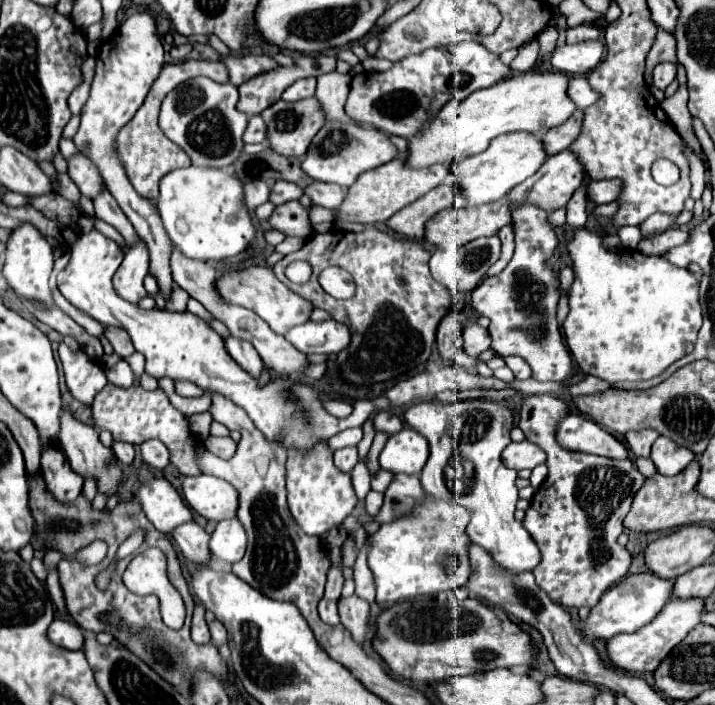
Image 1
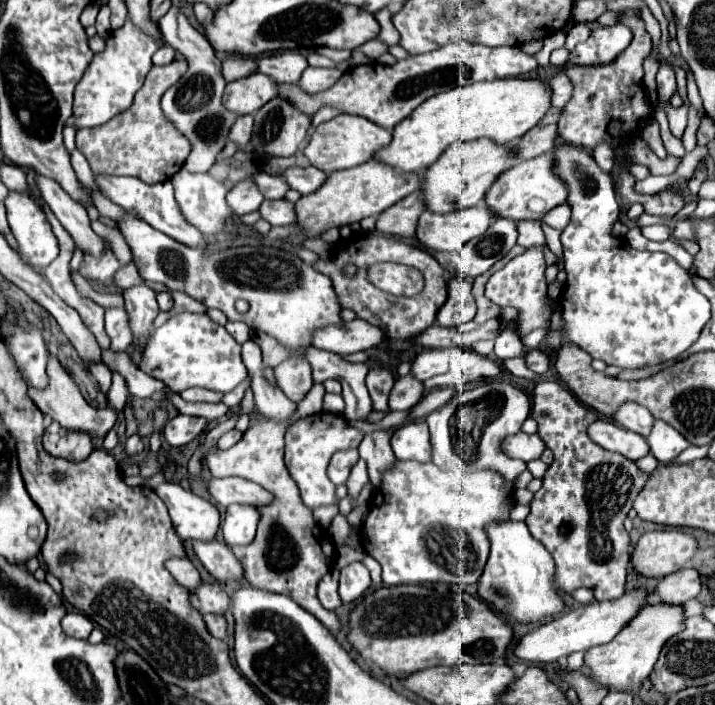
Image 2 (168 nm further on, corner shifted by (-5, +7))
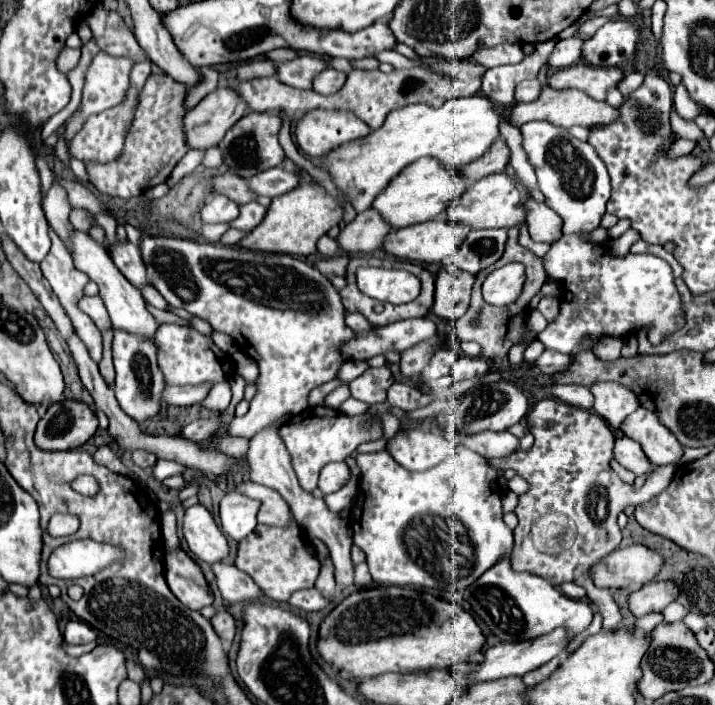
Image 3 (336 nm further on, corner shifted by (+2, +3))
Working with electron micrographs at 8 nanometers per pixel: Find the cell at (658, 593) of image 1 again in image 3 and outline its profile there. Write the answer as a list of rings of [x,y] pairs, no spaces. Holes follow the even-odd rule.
[[[556,628],[556,632],[534,638],[534,640],[520,640],[520,642],[500,642],[486,650],[486,662],[478,664],[470,672],[470,680],[486,682],[486,680],[498,680],[504,676],[524,676],[526,672],[532,672],[534,668],[540,668],[542,664],[556,658],[566,648],[566,628]]]

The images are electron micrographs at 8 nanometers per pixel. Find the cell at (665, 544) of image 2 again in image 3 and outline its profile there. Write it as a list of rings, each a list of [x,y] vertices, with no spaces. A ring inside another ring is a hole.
[[[628,546],[614,550],[596,568],[592,580],[600,588],[640,588],[652,582],[662,570],[662,556],[646,546]]]

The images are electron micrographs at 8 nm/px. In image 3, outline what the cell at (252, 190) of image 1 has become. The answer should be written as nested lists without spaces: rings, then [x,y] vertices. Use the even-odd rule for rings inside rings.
[[[216,194],[212,196],[204,208],[202,208],[202,220],[216,224],[216,222],[232,222],[234,218],[238,218],[240,206],[234,204],[234,200],[230,200],[228,196]]]

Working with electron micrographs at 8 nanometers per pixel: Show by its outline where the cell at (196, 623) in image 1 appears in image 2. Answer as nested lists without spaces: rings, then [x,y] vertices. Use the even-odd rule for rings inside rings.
[[[205,614],[203,616],[205,622],[207,622],[207,628],[209,632],[213,632],[213,636],[217,638],[227,638],[227,620],[225,616],[219,616],[219,614]]]

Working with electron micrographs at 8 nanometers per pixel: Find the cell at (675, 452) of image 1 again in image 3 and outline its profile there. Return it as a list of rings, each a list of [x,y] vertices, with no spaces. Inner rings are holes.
[[[642,406],[624,420],[622,432],[640,442],[644,454],[654,466],[678,462],[684,452],[682,444],[666,426],[660,424],[658,416]]]

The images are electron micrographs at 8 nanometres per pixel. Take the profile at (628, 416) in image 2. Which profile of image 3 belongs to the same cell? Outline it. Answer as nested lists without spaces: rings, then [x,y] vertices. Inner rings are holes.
[[[600,382],[600,384],[594,384],[590,392],[594,394],[594,410],[614,430],[620,430],[622,420],[626,420],[626,416],[630,412],[638,410],[638,400],[636,400],[634,392],[630,392],[628,388],[624,388],[620,384]]]

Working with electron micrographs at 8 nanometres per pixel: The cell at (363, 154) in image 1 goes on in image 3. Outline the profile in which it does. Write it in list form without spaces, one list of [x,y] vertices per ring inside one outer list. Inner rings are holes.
[[[338,110],[308,112],[296,126],[296,142],[312,160],[324,158],[344,142],[364,138],[366,134],[370,134],[370,128],[360,118]]]

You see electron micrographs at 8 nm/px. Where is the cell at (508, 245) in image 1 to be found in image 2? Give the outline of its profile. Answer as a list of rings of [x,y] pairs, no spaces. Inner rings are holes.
[[[523,220],[521,224],[517,224],[517,230],[519,230],[517,244],[525,246],[525,248],[545,244],[545,236],[543,236],[539,220]]]

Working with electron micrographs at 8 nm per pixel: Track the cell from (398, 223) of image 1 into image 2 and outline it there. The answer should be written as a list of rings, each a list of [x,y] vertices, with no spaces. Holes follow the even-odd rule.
[[[413,192],[405,198],[401,198],[397,204],[389,206],[381,216],[377,218],[375,230],[381,234],[391,234],[391,236],[401,236],[401,238],[411,238],[415,236],[415,226],[419,214],[425,210],[421,192]]]

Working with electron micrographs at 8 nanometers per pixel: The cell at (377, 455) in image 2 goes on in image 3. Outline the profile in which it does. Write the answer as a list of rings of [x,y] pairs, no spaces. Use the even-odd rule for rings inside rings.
[[[346,360],[346,362],[342,362],[342,366],[340,366],[340,370],[338,370],[336,378],[338,378],[338,380],[342,380],[342,384],[350,384],[350,382],[352,382],[354,378],[358,378],[366,368],[368,368],[368,366],[366,366],[366,362]]]

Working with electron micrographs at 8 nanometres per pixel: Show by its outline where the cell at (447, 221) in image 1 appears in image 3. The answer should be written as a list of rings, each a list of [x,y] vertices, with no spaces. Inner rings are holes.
[[[440,216],[432,222],[422,222],[422,224],[392,230],[384,240],[384,250],[390,252],[396,258],[410,260],[410,262],[442,262],[452,254],[454,248],[458,248],[458,244],[464,240],[464,236],[470,230],[472,228],[466,228],[464,224],[462,226],[460,224],[450,224],[446,220],[446,216]]]

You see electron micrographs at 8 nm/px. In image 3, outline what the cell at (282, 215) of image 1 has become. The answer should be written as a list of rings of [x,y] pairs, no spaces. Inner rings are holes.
[[[248,202],[248,204],[240,206],[240,216],[238,216],[236,220],[232,220],[230,226],[232,226],[232,228],[238,228],[238,230],[250,232],[252,228],[256,228],[256,226],[264,220],[266,212],[268,212],[268,210],[266,210],[262,204],[258,204],[258,202]]]

